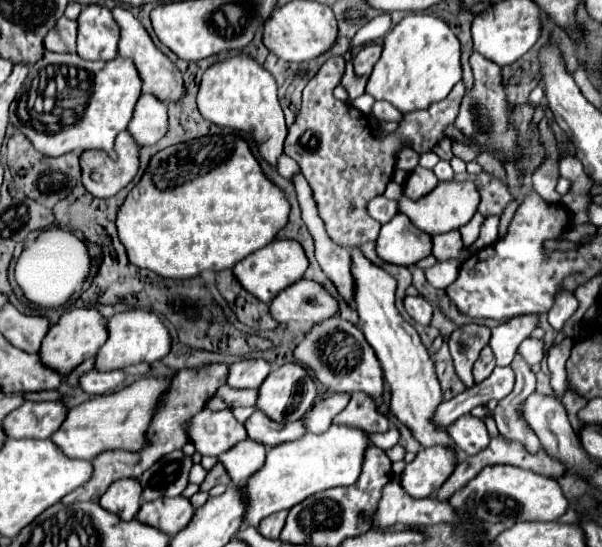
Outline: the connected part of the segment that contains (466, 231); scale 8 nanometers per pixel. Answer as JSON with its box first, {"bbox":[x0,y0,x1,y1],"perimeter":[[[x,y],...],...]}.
{"bbox":[460,213,484,245],"perimeter":[[[476,213],[466,225],[462,225],[460,233],[462,233],[462,241],[464,241],[464,245],[472,245],[472,243],[478,239],[478,231],[480,231],[482,221],[484,221],[484,215]]]}

